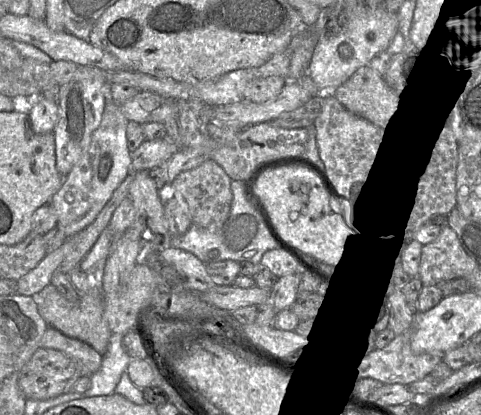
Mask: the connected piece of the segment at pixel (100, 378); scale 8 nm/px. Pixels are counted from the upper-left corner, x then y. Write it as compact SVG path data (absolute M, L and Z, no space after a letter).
M111 332L101 367L91 376L91 385L83 393L84 397L105 396L115 393L116 386L131 360L123 346L123 336Z

